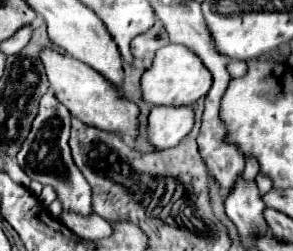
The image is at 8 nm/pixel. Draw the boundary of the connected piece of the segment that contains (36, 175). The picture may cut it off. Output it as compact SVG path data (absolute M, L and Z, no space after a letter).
M49 90L39 104L39 114L33 122L33 128L29 136L25 138L17 162L23 168L23 172L41 184L49 184L55 188L57 198L63 202L65 210L73 210L79 214L91 214L91 186L81 176L81 170L75 166L69 150L69 130L71 130L71 112L55 98L55 94Z

